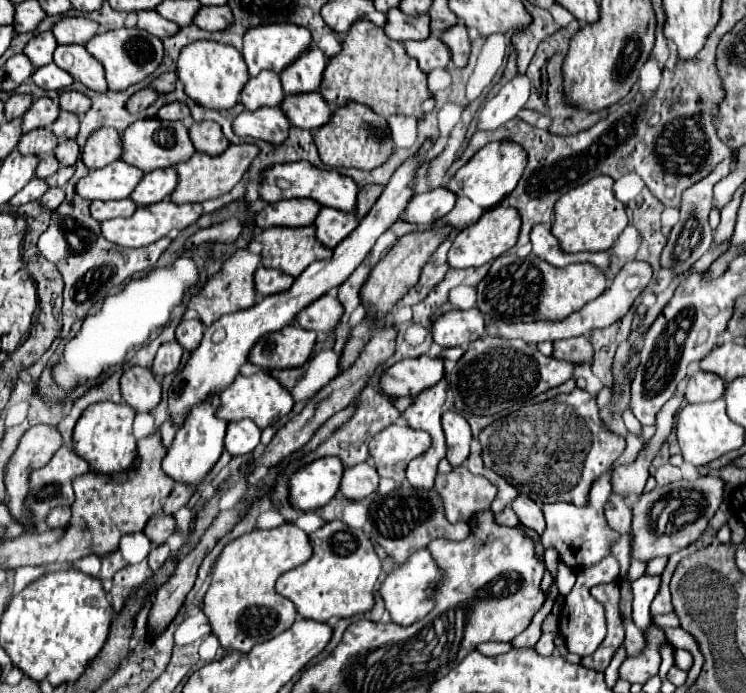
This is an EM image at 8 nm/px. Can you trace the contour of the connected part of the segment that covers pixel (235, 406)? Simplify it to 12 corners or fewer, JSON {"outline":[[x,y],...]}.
{"outline":[[238,375],[218,395],[216,417],[266,429],[294,407],[272,375]]}

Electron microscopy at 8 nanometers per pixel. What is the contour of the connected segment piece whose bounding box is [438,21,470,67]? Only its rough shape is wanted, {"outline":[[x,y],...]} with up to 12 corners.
{"outline":[[464,23],[438,35],[448,45],[452,65],[464,67],[470,39]]}

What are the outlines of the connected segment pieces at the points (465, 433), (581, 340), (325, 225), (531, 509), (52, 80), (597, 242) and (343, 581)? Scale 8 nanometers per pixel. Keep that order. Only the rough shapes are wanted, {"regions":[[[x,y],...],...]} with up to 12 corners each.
{"regions":[[[454,411],[442,413],[452,467],[466,461],[472,443],[470,425]],[[586,337],[554,341],[552,357],[582,365],[592,359]],[[320,209],[316,237],[330,249],[346,239],[358,219]],[[518,495],[512,509],[520,523],[544,533],[544,513],[530,497]],[[44,65],[30,77],[40,89],[64,89],[72,75]],[[594,177],[554,205],[566,253],[604,251],[630,223],[614,181]],[[330,521],[276,591],[304,619],[368,611],[382,575],[360,529]]]}

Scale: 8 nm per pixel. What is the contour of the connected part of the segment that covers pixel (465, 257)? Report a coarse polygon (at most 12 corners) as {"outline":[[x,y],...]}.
{"outline":[[488,209],[452,239],[452,267],[480,267],[516,245],[520,215]]}

